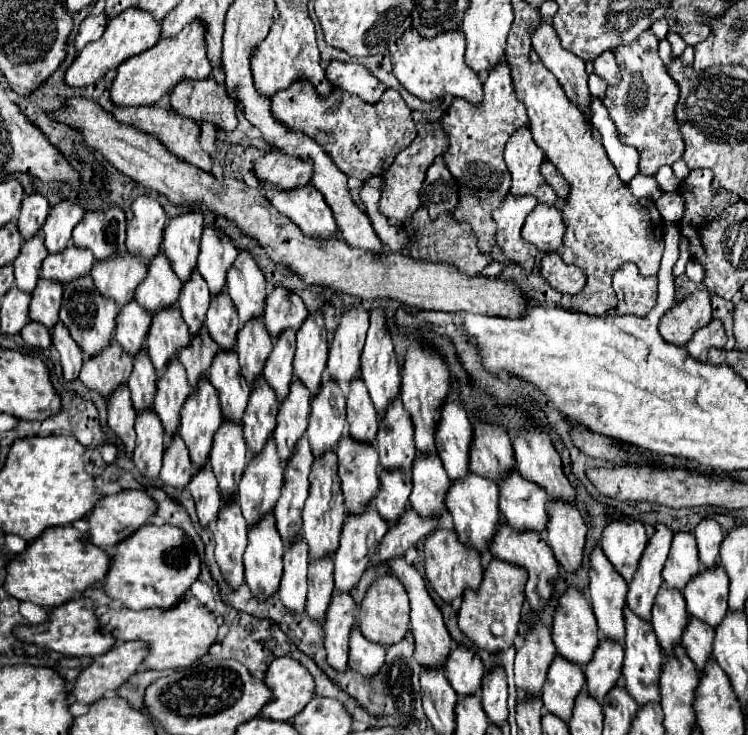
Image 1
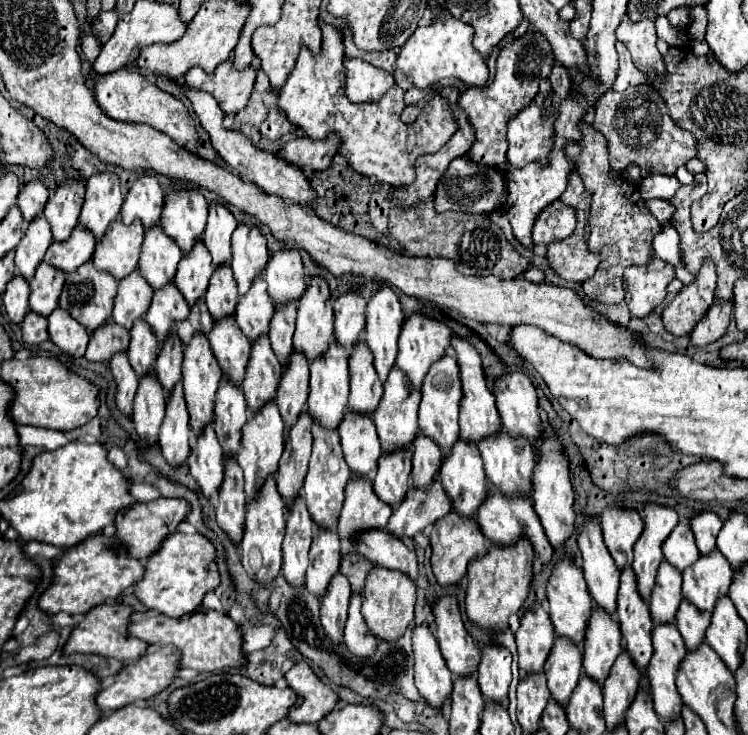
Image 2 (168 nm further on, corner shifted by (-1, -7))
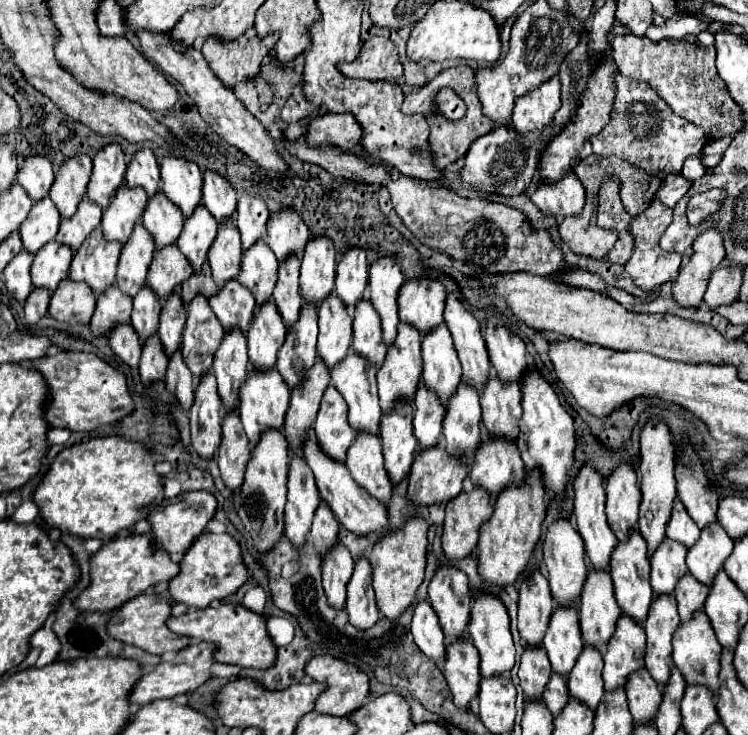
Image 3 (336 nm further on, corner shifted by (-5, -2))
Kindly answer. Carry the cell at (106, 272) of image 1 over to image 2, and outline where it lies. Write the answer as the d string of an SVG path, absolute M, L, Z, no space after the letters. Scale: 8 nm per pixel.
M118 218L118 224L114 224L114 228L110 228L106 234L106 240L102 240L102 244L96 244L92 264L96 270L108 272L116 280L124 280L138 266L142 242L144 228L140 224L134 224L134 228L124 228Z

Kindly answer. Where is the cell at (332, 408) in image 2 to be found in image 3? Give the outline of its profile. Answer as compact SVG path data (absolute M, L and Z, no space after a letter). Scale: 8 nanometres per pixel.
M334 293L318 305L318 327L318 355L330 369L334 369L334 365L348 353L352 341L352 317Z

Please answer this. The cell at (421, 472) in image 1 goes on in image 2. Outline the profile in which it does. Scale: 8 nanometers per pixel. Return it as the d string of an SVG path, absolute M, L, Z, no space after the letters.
M418 434L414 440L412 458L412 488L428 488L440 472L442 454L440 448L426 436Z

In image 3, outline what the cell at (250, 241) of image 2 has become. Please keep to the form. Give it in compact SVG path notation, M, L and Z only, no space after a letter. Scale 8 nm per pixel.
M242 195L238 199L236 225L238 225L240 235L242 235L242 249L254 245L256 239L266 235L268 217L270 217L270 211L268 211L268 205L262 197Z

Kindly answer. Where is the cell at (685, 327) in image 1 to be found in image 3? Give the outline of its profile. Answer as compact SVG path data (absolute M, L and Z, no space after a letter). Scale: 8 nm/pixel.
M714 227L702 231L692 243L692 257L682 261L678 277L674 279L674 299L682 307L700 307L702 297L714 267L724 259L724 239Z

